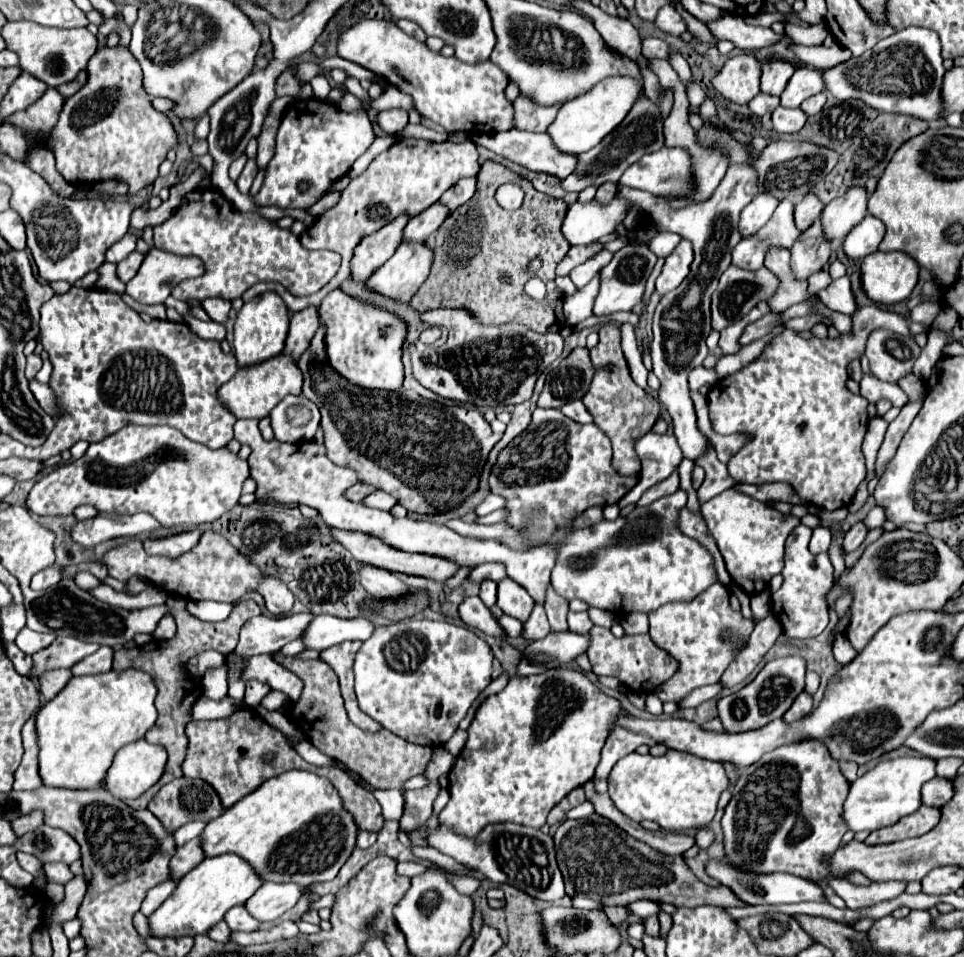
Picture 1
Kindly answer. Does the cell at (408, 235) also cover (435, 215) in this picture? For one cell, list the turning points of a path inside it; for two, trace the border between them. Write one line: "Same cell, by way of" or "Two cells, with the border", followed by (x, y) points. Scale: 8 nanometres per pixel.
Same cell, by way of (413, 234)

